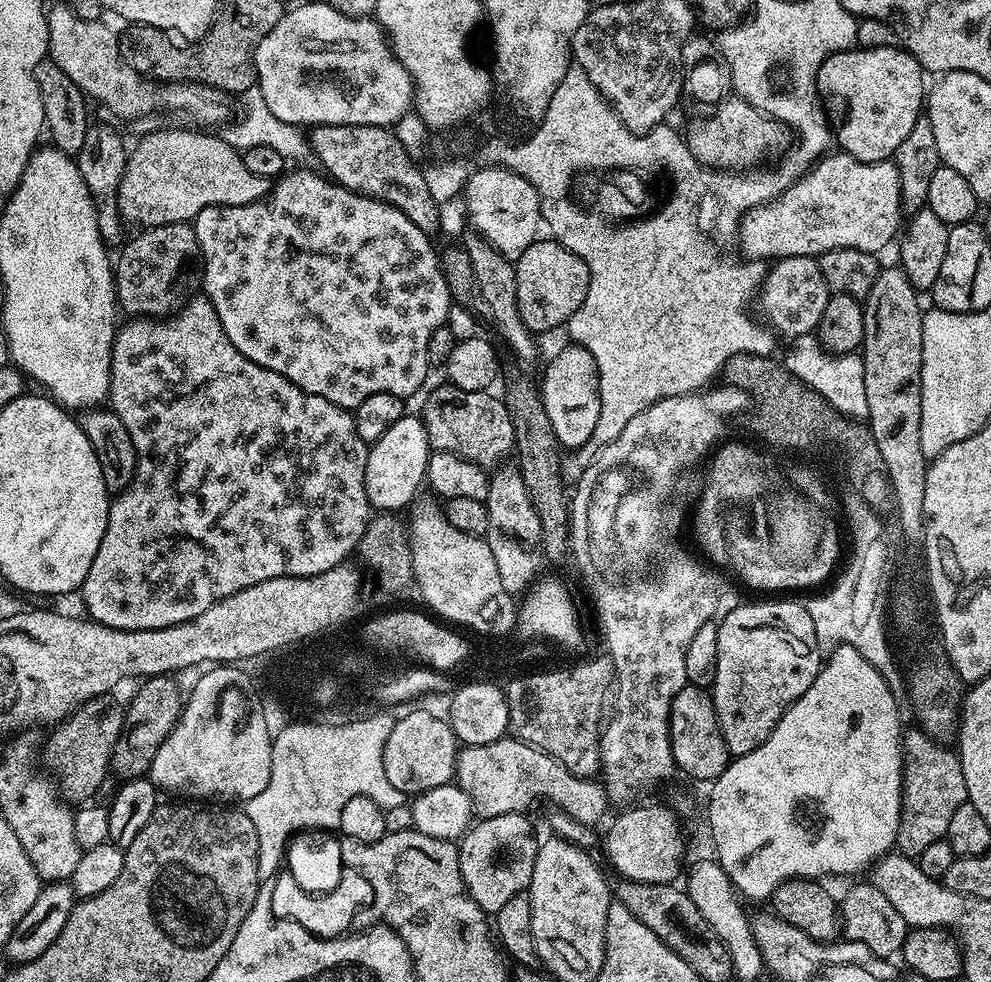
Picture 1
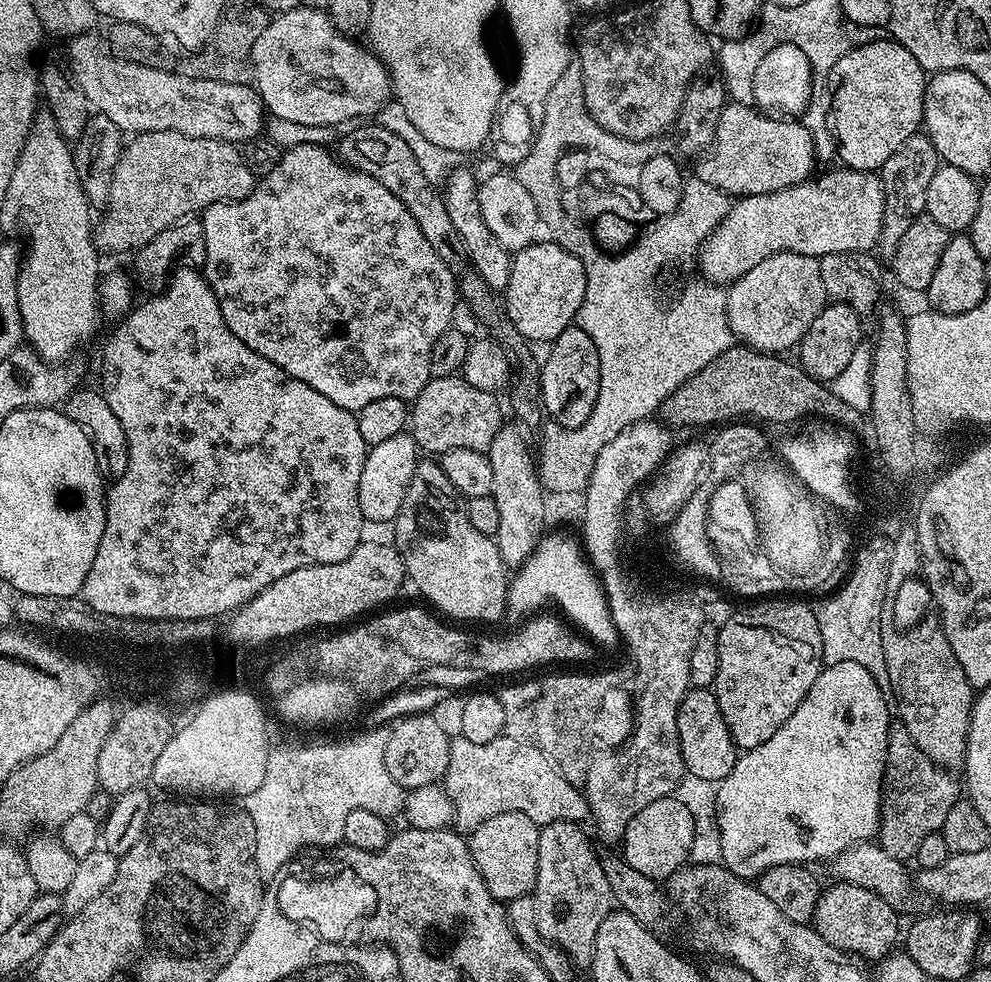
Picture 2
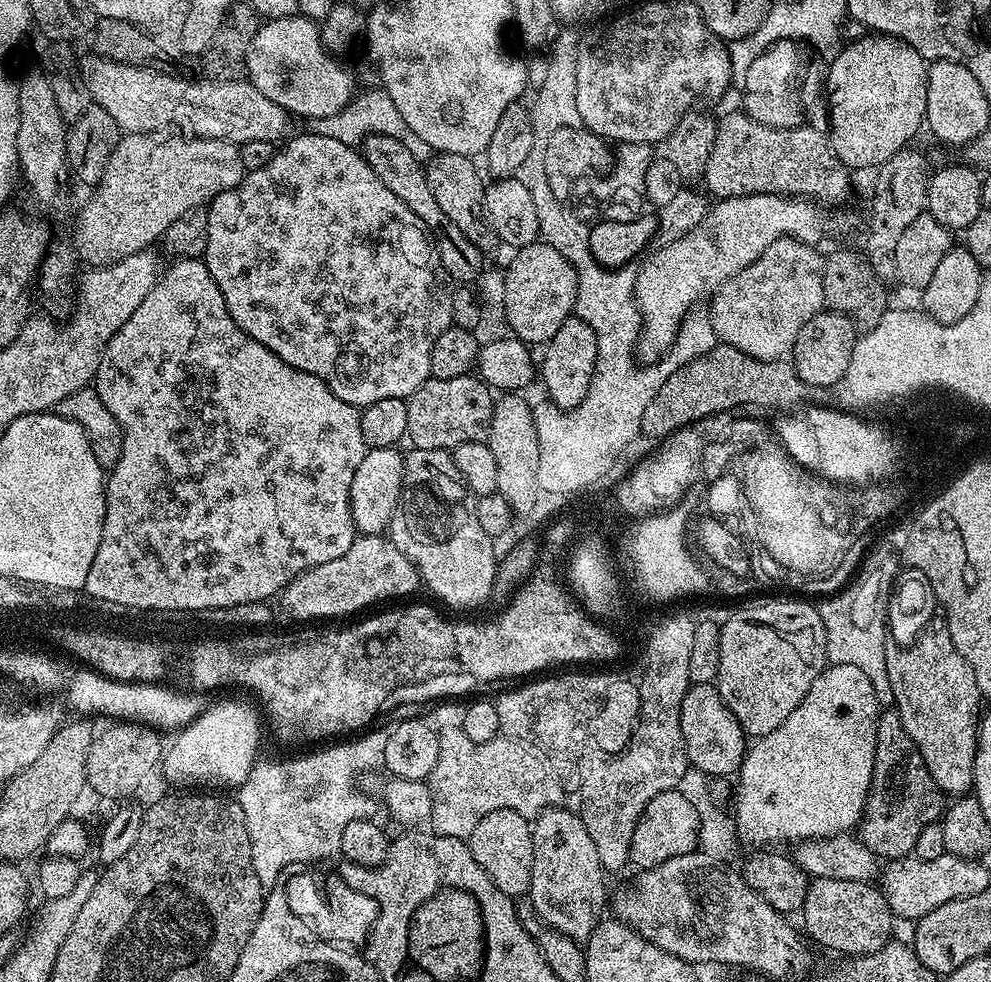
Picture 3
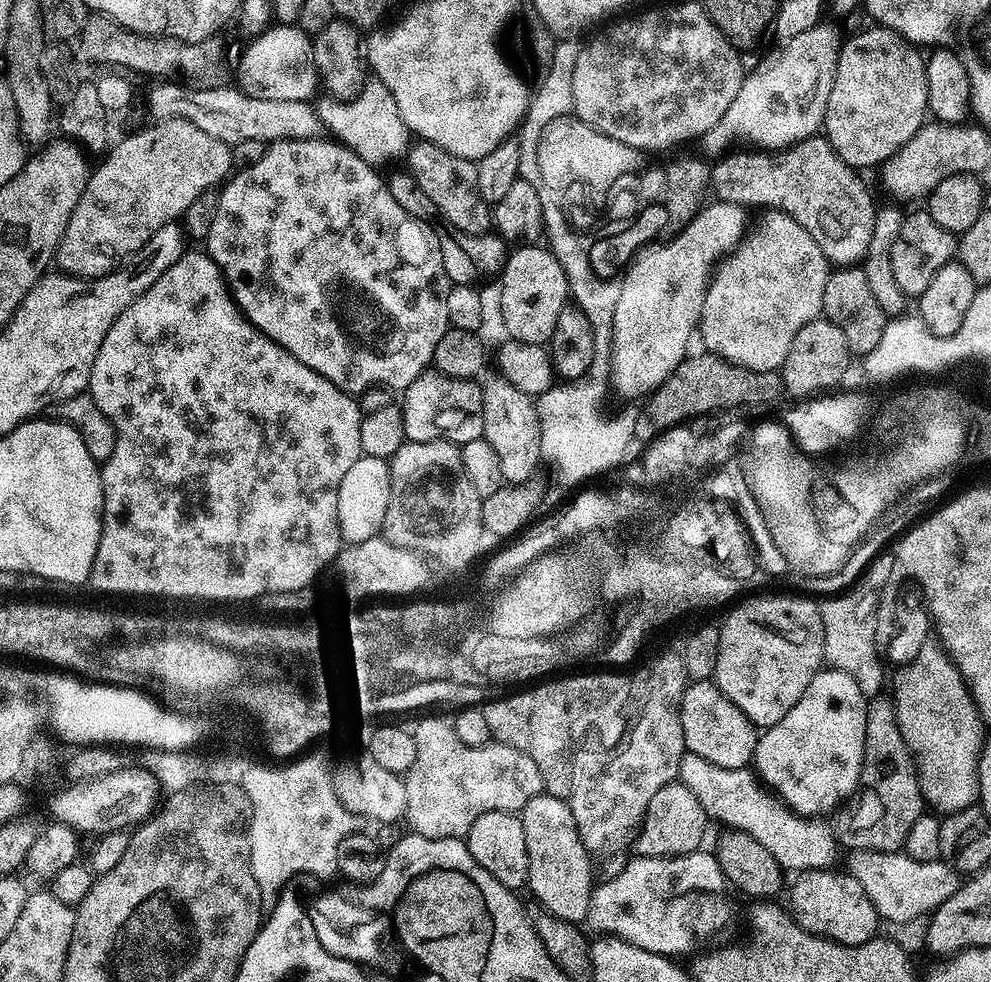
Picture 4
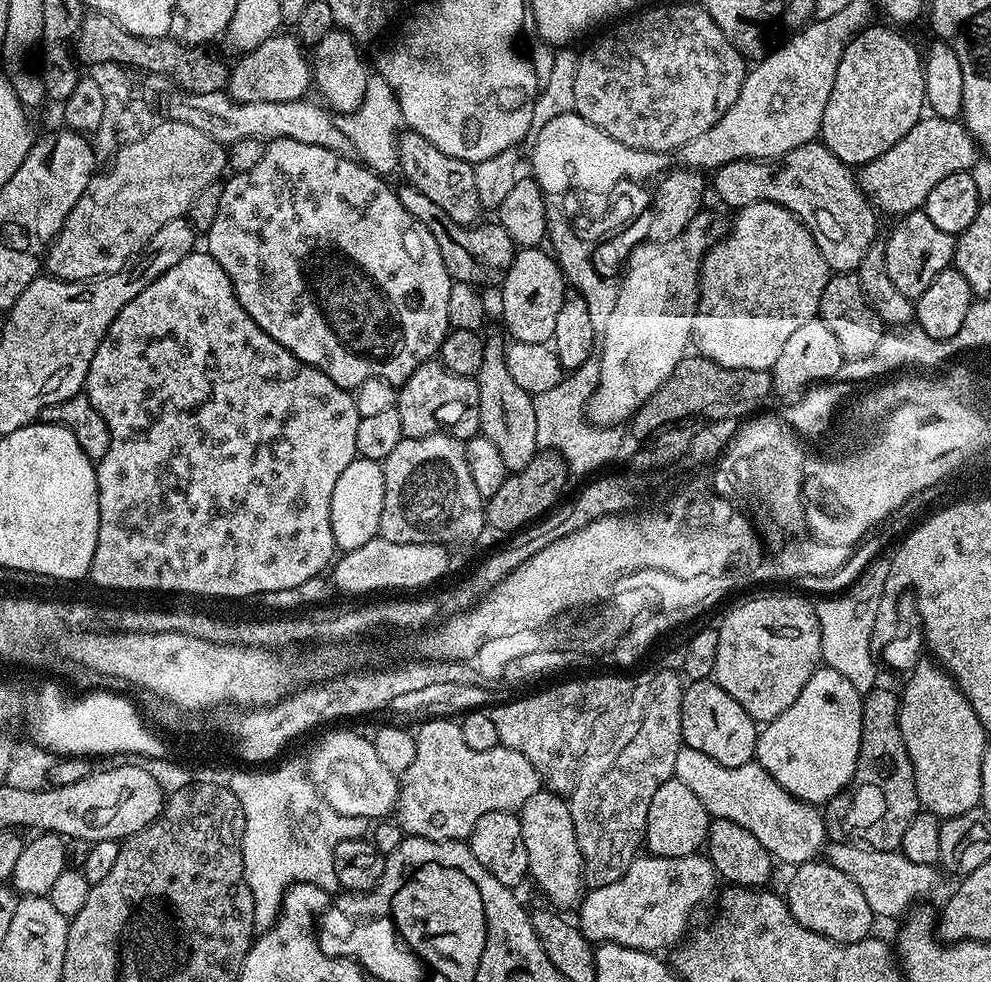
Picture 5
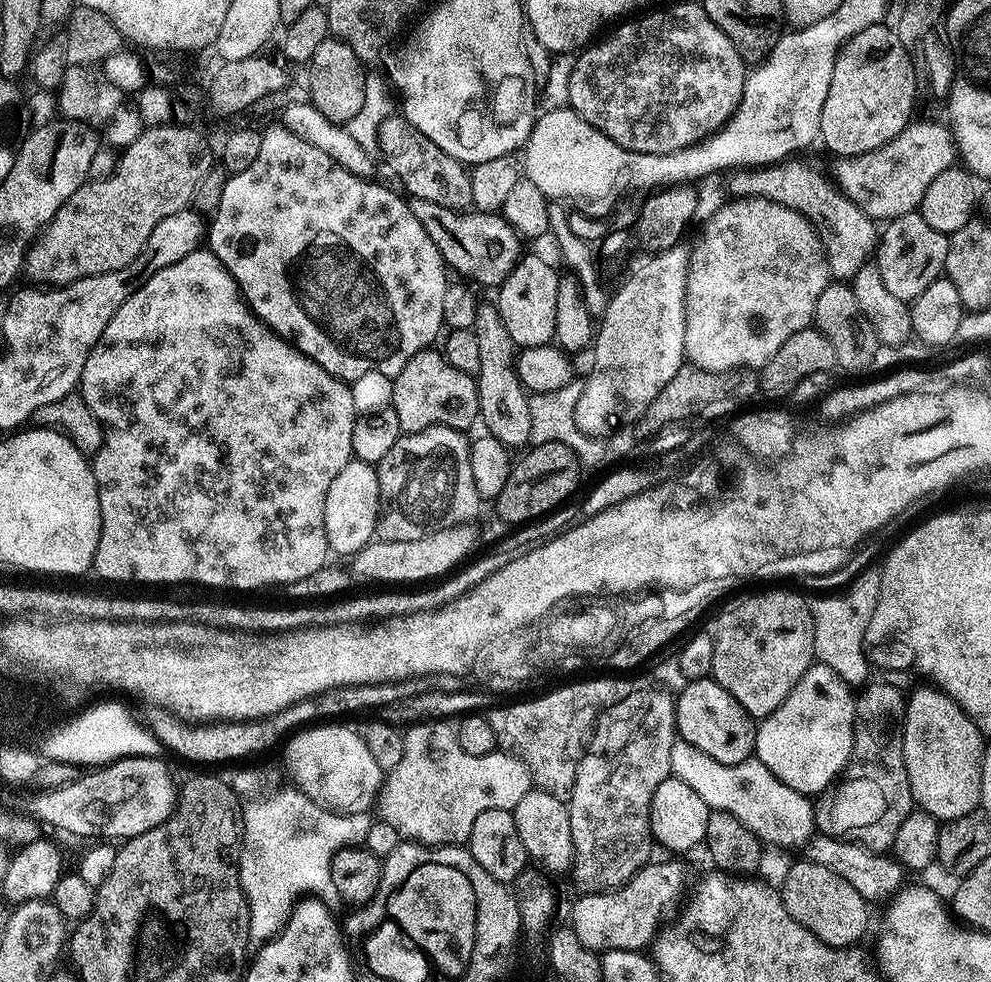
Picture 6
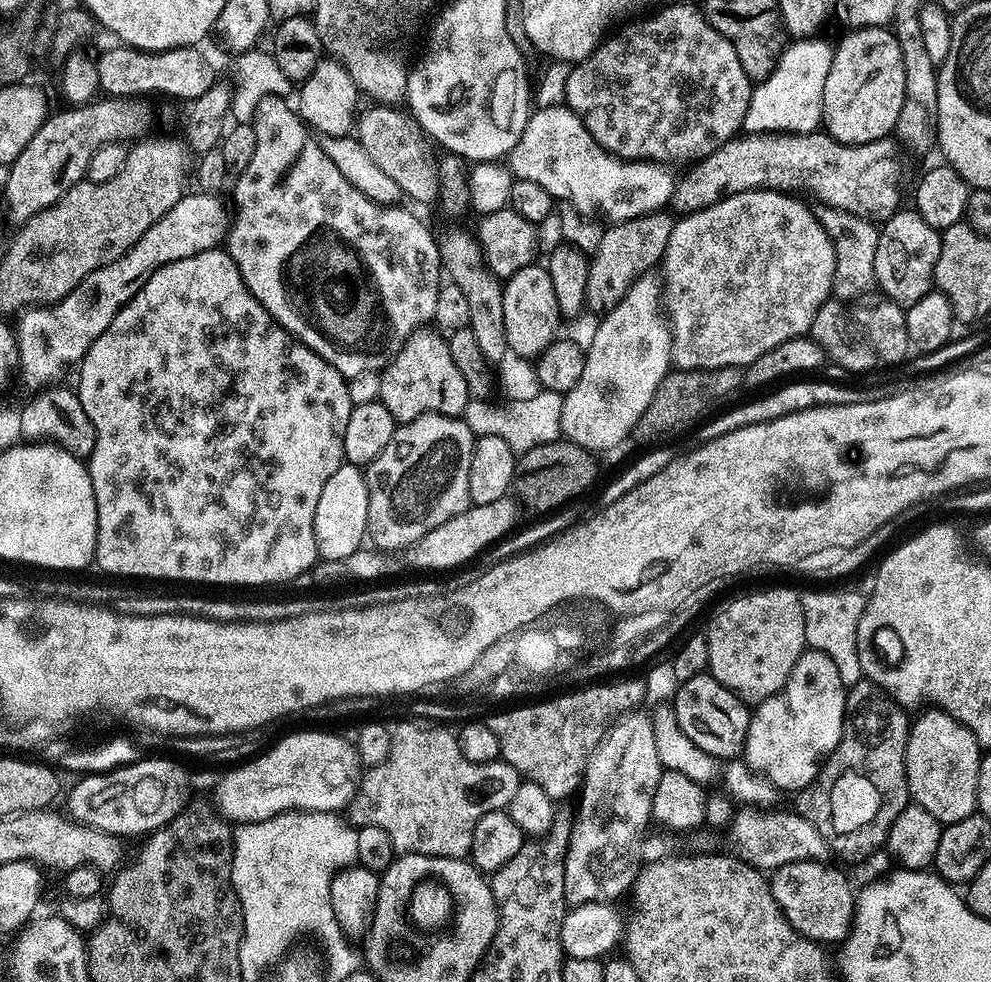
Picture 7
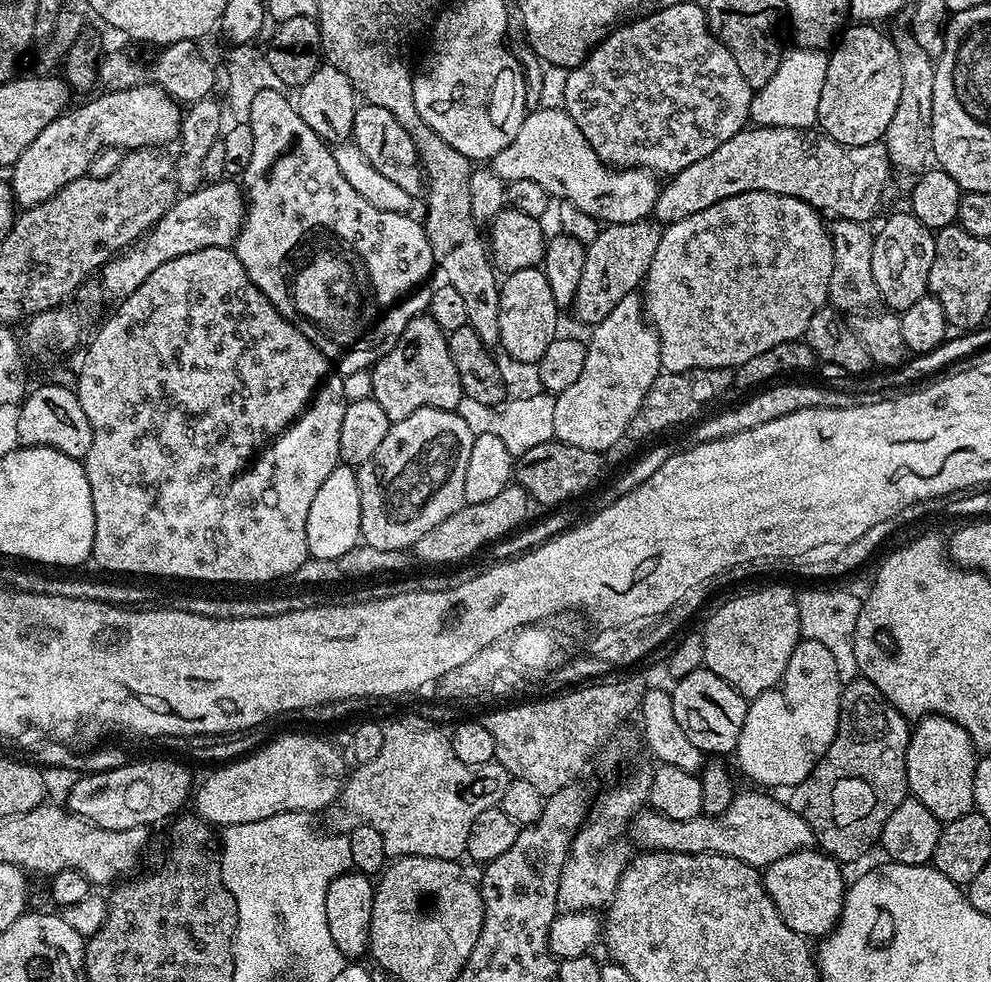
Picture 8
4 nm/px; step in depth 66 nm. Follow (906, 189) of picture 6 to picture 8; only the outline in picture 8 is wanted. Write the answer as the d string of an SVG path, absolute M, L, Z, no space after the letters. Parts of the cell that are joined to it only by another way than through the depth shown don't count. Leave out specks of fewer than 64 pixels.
M745 127L730 142L722 142L714 154L698 158L665 183L656 200L654 216L661 225L675 224L714 202L739 192L774 192L797 196L818 210L826 208L846 220L868 222L880 208L888 179L893 179L892 164L883 142L866 146L846 146L825 136L820 130L802 128Z

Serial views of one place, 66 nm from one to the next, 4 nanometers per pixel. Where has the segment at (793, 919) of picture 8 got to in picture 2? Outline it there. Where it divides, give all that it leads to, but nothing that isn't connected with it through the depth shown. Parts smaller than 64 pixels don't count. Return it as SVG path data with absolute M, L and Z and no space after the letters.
M832 882L829 888L827 885L820 893L814 927L822 939L830 942L830 946L843 952L851 952L864 962L879 962L897 947L902 924L900 928L896 916L897 909L891 908L877 892L871 892L862 886Z

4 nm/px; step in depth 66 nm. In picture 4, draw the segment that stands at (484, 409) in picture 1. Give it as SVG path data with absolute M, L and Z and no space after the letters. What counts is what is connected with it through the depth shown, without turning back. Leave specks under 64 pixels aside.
M425 370L408 388L403 389L402 407L404 410L404 439L414 442L434 442L449 440L457 446L466 442L474 442L484 435L482 430L482 390L475 379L459 380L444 376L435 370Z

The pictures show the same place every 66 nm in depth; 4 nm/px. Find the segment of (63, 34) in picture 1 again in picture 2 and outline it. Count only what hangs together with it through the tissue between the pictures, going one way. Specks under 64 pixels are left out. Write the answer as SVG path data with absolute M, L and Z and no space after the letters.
M96 34L71 37L68 44L67 71L82 94L86 94L89 105L97 113L105 115L114 122L124 134L157 132L170 130L181 132L194 138L214 138L225 140L228 144L243 145L246 140L253 140L266 128L266 105L251 83L231 84L230 82L204 81L198 78L183 77L182 74L169 71L167 67L156 68L152 64L135 64L124 60L111 51L103 39Z

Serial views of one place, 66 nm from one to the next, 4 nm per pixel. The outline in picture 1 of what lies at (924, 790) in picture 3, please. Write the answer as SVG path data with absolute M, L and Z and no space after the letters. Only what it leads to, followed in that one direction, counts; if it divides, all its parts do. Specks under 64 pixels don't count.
M912 726L902 736L904 745L903 784L900 790L900 825L895 847L904 856L918 858L930 842L945 839L950 817L968 798L966 778L962 778L959 755Z

